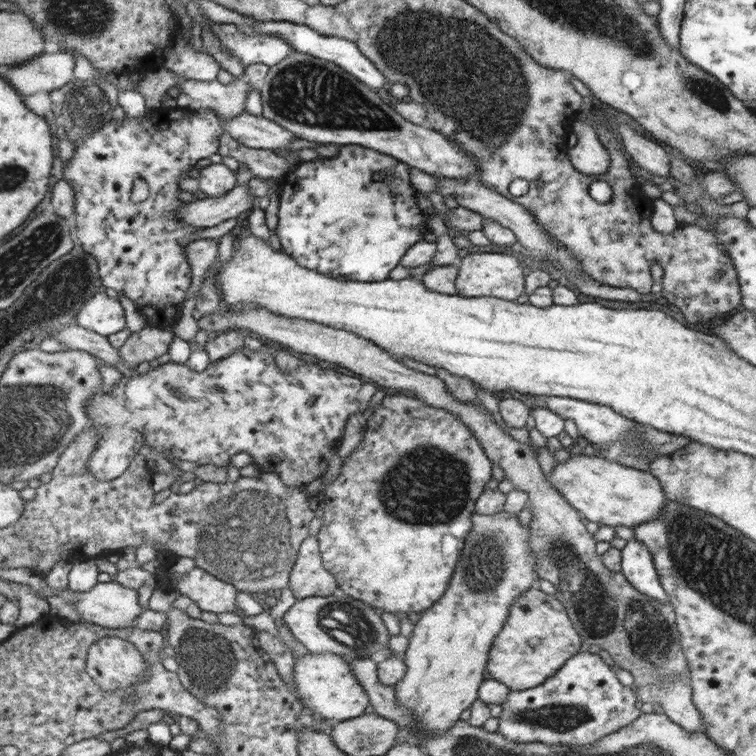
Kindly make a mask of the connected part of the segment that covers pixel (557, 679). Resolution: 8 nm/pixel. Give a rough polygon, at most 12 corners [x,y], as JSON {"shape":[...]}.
{"shape":[[588,651],[510,690],[496,732],[591,746],[639,716]]}

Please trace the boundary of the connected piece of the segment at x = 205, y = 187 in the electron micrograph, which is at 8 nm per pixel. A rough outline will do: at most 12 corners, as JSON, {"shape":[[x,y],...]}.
{"shape":[[200,166],[200,190],[217,198],[238,186],[238,173],[229,166]]}

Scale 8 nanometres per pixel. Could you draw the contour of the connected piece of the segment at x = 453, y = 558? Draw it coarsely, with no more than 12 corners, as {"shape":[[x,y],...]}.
{"shape":[[385,395],[320,501],[339,590],[419,614],[491,466],[457,415]]}

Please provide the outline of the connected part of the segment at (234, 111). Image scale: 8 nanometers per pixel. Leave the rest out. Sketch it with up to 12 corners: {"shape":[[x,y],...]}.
{"shape":[[249,65],[231,84],[179,76],[178,107],[215,110],[225,120],[245,112],[271,67]]}

